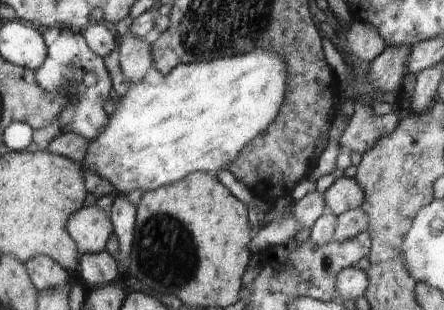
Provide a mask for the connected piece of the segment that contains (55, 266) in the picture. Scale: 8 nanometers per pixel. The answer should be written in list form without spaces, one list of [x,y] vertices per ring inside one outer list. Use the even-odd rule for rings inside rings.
[[[46,255],[32,257],[32,260],[28,260],[24,264],[38,291],[62,287],[74,279],[73,275],[65,270],[59,262]]]

